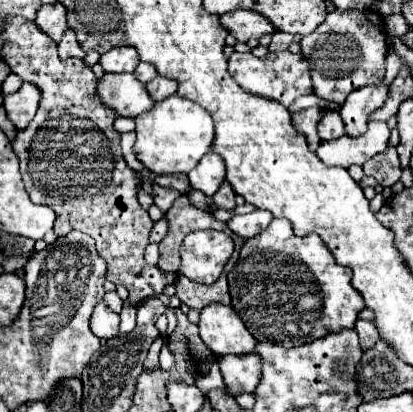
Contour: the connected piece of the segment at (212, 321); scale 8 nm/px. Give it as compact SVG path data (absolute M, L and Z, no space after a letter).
M208 304L200 312L200 338L204 344L218 356L224 358L228 354L244 356L256 348L256 338L248 332L244 322L232 310L232 306L224 304Z

